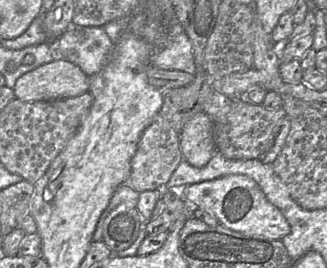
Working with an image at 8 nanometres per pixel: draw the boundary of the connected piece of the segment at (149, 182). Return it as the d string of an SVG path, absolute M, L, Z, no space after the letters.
M159 112L141 134L125 185L138 193L156 190L168 182L182 160L180 133Z

